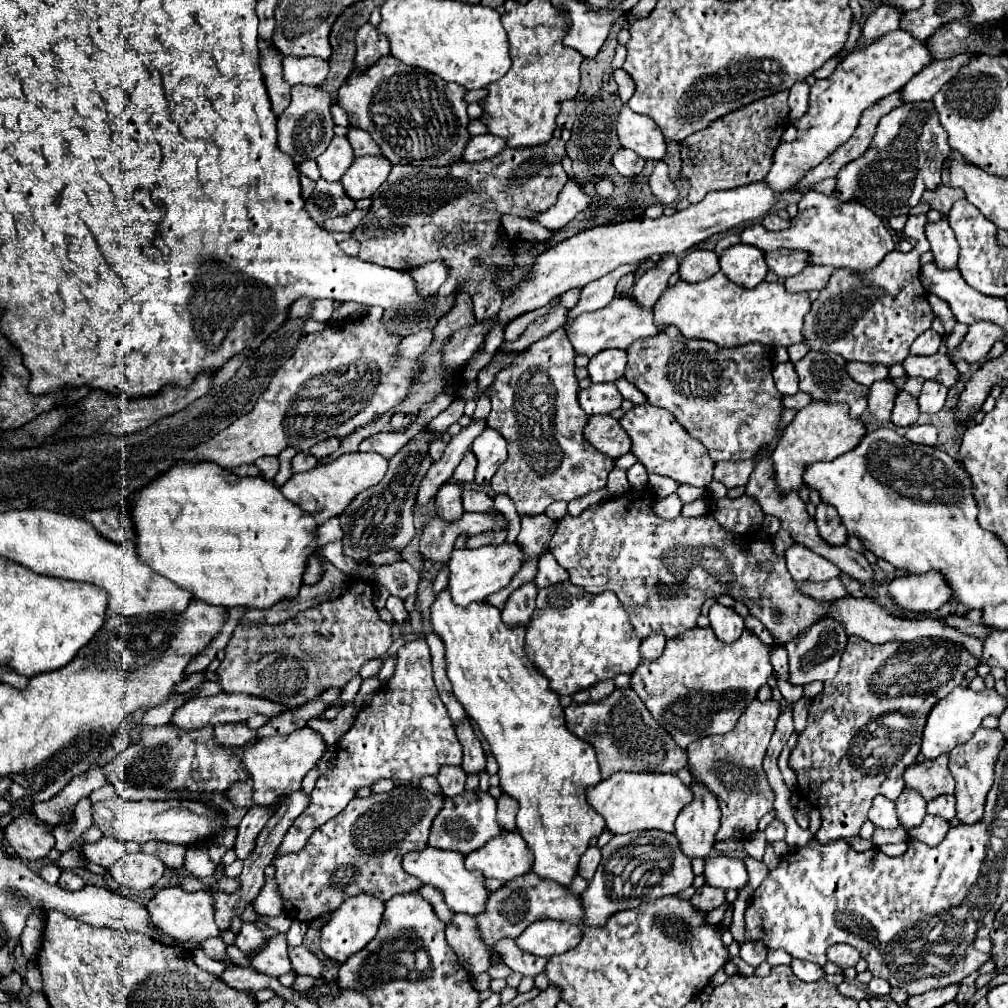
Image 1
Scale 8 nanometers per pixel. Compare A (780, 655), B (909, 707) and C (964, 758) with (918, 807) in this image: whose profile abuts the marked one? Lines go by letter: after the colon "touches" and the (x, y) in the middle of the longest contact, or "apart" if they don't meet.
A: apart
B: touches (900, 794)
C: apart

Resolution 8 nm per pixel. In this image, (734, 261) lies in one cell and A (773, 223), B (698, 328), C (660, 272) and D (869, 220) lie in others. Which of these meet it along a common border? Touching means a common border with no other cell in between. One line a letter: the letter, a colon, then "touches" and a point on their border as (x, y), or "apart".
A: apart
B: touches (739, 285)
C: apart
D: touches (753, 244)

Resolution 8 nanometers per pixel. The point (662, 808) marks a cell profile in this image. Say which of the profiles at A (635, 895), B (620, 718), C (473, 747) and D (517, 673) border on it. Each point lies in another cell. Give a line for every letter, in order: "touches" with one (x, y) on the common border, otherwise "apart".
A: touches (644, 830)
B: touches (639, 772)
C: apart
D: touches (592, 806)

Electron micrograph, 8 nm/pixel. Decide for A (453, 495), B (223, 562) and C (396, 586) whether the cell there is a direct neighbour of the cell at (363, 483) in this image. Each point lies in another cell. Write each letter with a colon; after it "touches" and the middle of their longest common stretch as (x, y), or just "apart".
A: apart
B: touches (299, 506)
C: apart

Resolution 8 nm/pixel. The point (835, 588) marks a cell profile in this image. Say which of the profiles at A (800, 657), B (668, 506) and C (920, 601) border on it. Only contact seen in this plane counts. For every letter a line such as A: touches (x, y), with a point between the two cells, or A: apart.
A: apart
B: apart
C: apart

